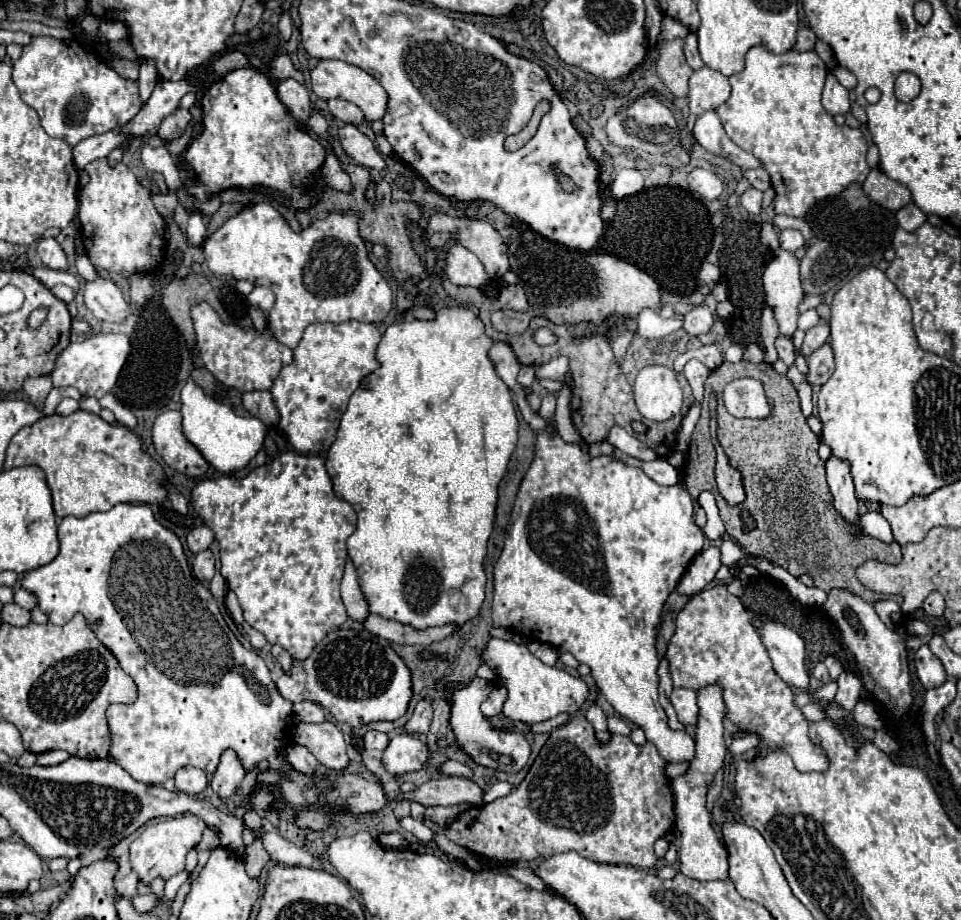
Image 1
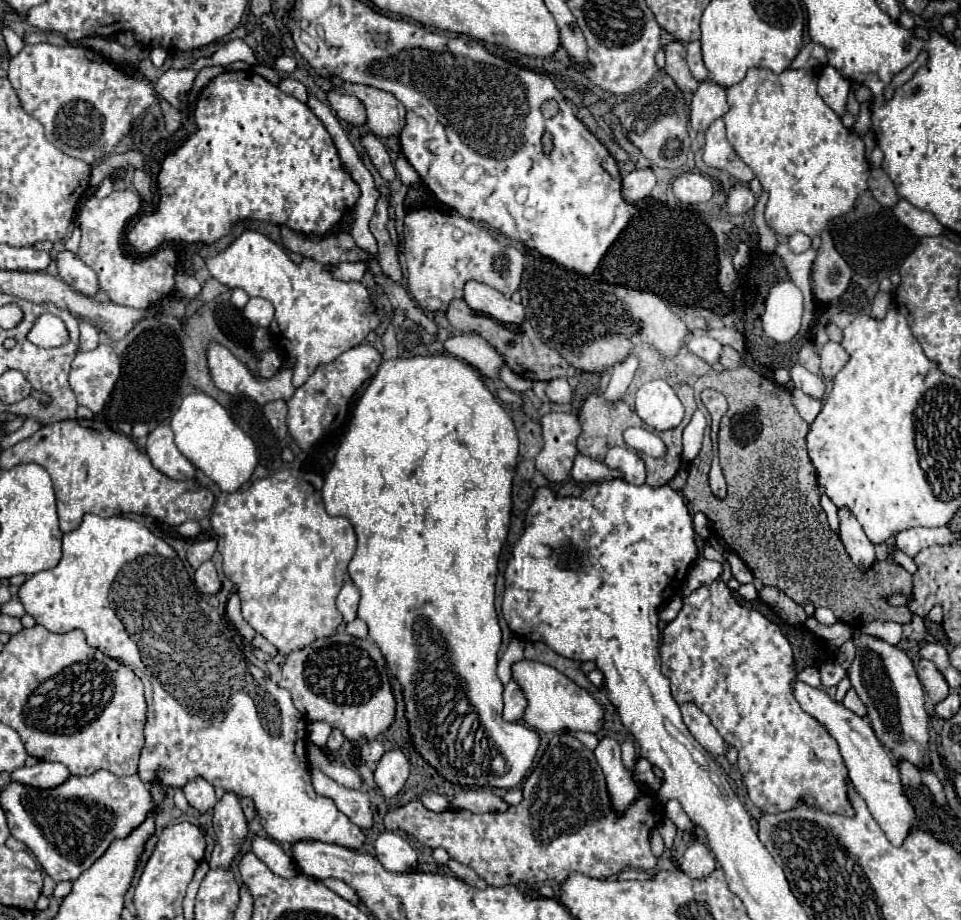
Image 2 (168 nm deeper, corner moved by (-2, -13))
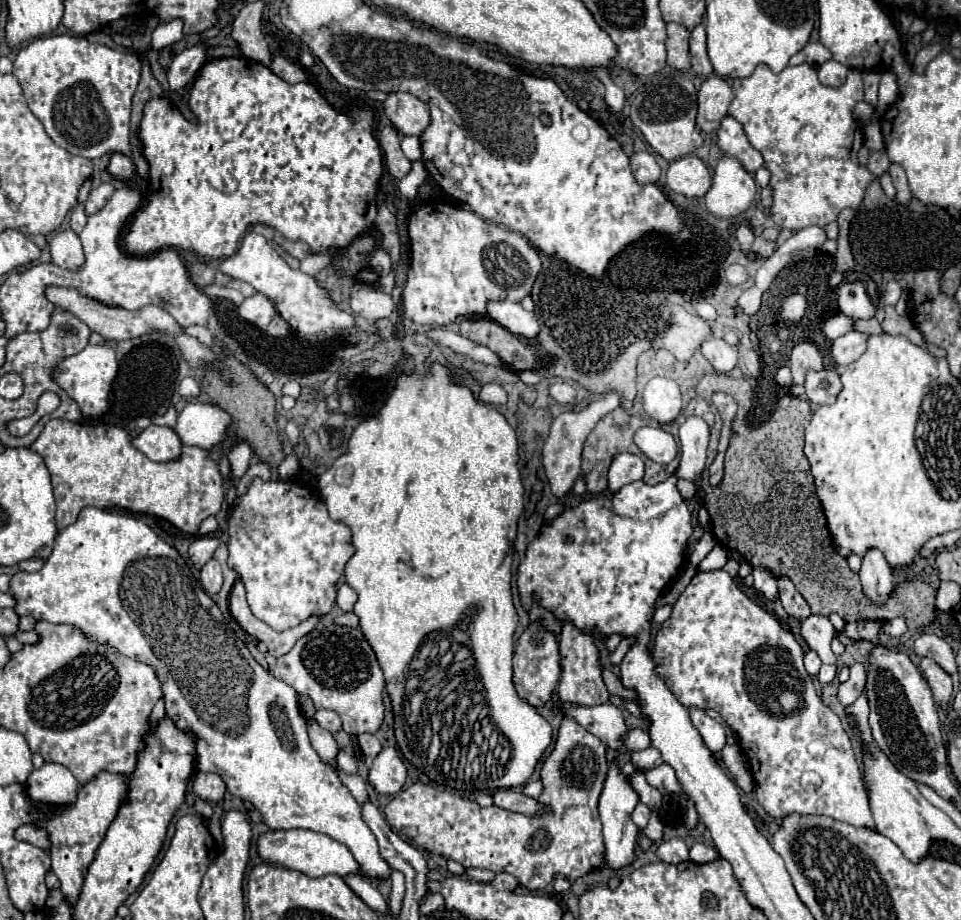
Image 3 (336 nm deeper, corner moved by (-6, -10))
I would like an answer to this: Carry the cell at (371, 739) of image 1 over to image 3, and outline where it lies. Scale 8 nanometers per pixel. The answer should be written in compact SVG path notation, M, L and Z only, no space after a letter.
M369 733L359 735L359 747L361 747L361 751L363 751L367 757L377 757L379 751L381 751L381 743L377 741L375 735L369 735Z

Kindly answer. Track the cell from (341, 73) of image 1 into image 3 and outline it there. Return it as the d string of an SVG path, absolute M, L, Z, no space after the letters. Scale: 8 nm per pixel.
M389 93L383 111L401 135L421 135L429 125L429 105L411 93Z

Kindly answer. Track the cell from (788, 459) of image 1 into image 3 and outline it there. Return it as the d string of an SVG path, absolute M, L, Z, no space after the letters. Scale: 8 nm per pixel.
M723 373L703 375L695 391L705 401L711 401L715 391L723 391L733 395L739 405L725 453L725 477L721 485L711 487L707 473L695 481L697 491L701 489L705 493L703 499L699 495L697 499L711 515L711 531L719 545L739 551L751 567L767 569L775 577L789 577L809 603L811 613L825 617L839 613L845 621L889 621L893 617L905 617L911 631L935 619L935 591L927 583L919 579L899 583L889 593L889 599L877 605L863 593L859 575L849 569L847 559L837 551L815 491L809 461L803 453L803 433L813 417L809 401L785 395L765 421L755 421L751 415L753 387L747 379L735 379Z

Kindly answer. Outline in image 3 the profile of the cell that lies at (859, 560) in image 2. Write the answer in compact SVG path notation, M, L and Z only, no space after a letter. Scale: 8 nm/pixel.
M869 549L863 555L863 565L859 571L863 591L873 603L885 603L893 585L893 569L879 549Z

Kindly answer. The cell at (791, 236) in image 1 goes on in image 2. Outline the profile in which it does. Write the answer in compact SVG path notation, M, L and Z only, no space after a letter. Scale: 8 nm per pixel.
M797 232L797 234L789 236L789 248L791 248L791 252L801 254L801 252L805 252L805 250L811 248L811 238L807 234Z

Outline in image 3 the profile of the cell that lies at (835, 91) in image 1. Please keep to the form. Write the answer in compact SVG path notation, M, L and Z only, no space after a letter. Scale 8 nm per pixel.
M831 59L829 63L823 63L819 67L819 81L827 87L841 87L847 79L847 73L849 73L849 69L845 65Z

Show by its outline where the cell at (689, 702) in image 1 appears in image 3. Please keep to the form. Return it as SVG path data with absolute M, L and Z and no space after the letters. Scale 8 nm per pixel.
M691 707L689 713L691 713L691 721L699 729L705 745L713 753L719 753L725 747L725 729L721 727L721 723L717 723L703 709L697 709L697 707Z

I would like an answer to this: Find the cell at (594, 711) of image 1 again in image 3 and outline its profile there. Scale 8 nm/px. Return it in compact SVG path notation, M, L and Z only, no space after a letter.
M617 759L609 765L609 773L607 773L607 781L603 787L603 793L599 797L599 815L601 815L601 823L603 823L603 837L605 837L605 863L611 869L621 869L625 865L629 865L635 859L635 841L637 841L637 833L639 829L635 827L635 823L631 821L631 813L639 803L639 795L635 793L629 777L621 771L621 765L617 763Z

